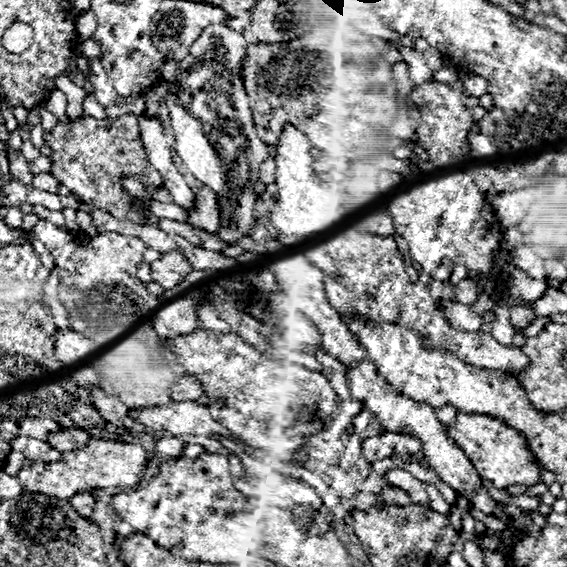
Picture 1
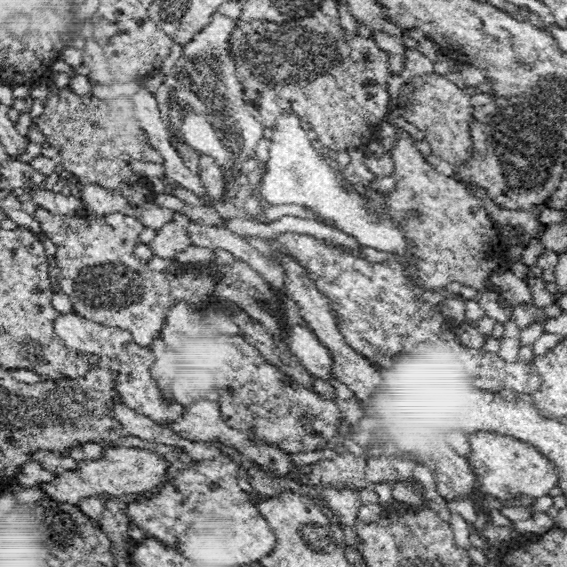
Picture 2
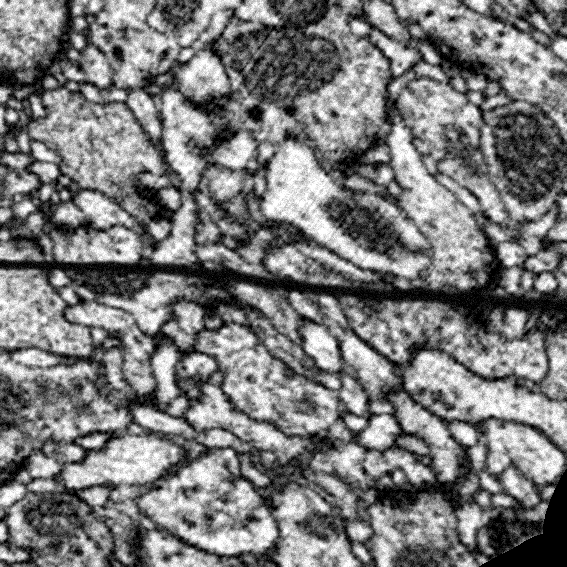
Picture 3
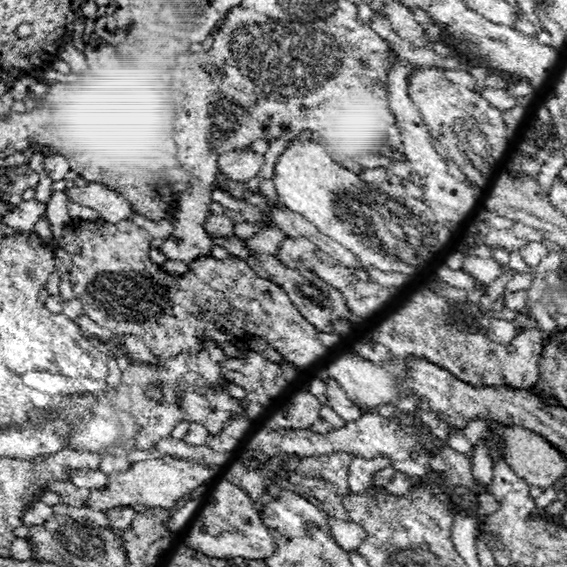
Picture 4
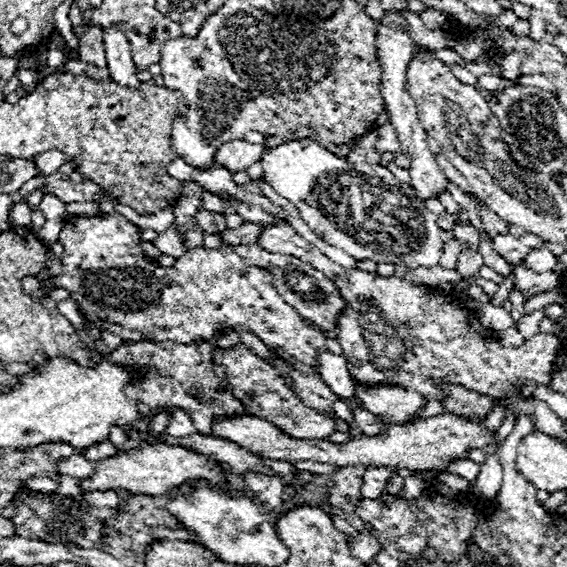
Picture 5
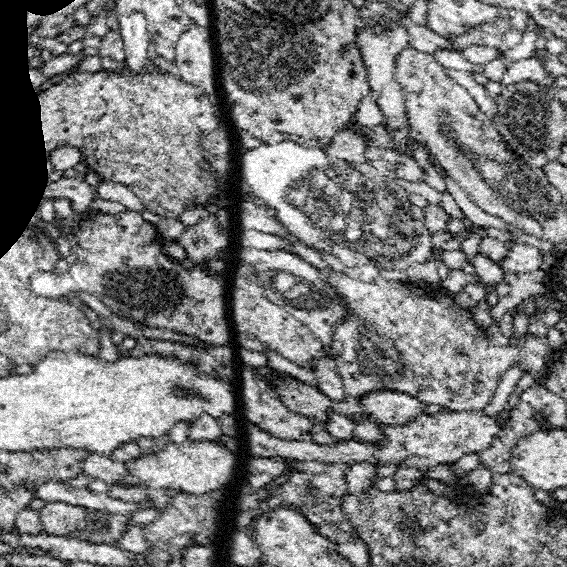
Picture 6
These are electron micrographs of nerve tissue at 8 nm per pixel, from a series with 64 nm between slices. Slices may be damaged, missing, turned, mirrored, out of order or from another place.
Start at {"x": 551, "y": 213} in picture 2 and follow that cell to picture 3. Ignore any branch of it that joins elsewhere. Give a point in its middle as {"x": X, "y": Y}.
{"x": 565, "y": 231}

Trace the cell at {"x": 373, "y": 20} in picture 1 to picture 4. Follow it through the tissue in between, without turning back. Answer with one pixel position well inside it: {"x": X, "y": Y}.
{"x": 402, "y": 21}

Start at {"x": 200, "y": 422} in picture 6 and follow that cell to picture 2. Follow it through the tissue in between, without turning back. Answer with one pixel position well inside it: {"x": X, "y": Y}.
{"x": 139, "y": 390}

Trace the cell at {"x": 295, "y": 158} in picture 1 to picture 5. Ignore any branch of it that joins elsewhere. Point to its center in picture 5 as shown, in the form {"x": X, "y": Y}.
{"x": 369, "y": 214}

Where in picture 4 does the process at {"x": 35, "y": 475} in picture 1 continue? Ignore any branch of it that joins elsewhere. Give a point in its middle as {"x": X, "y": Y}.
{"x": 160, "y": 483}

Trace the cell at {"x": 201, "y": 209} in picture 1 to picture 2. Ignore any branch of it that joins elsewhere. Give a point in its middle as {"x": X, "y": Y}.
{"x": 213, "y": 179}

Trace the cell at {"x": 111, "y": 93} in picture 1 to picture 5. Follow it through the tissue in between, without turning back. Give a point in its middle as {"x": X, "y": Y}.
{"x": 91, "y": 46}

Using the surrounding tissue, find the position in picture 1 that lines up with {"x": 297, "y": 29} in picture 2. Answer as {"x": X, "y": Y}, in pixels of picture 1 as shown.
{"x": 301, "y": 46}

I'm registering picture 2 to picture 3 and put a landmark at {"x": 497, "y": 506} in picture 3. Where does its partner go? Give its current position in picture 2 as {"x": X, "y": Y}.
{"x": 496, "y": 516}

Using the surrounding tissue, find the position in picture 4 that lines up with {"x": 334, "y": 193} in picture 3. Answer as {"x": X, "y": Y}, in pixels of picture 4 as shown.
{"x": 351, "y": 191}

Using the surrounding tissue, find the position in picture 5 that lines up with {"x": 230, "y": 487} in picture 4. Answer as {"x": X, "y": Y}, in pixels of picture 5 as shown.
{"x": 242, "y": 496}

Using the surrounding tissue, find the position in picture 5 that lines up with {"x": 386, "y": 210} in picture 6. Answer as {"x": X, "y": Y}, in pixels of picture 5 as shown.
{"x": 402, "y": 210}

